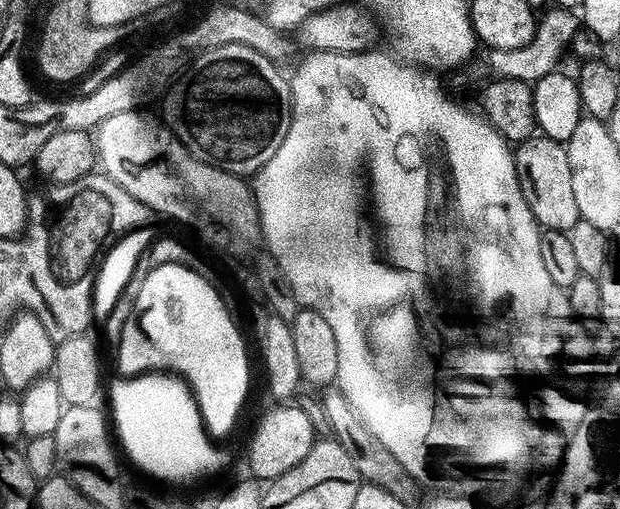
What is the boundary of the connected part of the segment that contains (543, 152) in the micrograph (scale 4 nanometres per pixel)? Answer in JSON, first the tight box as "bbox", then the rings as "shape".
{"bbox":[512,137,581,232],"shape":[[[530,137],[518,142],[512,156],[516,167],[518,185],[531,213],[542,228],[568,232],[581,218],[575,205],[575,193],[571,189],[569,158],[565,147],[556,139]]]}

